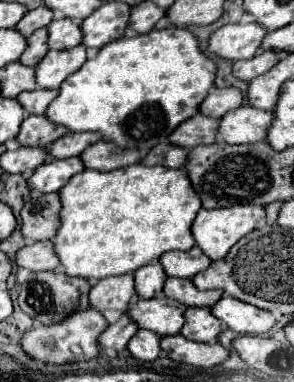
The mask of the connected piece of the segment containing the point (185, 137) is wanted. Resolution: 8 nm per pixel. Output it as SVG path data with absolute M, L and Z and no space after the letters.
M197 114L191 120L185 120L173 134L169 134L169 142L185 150L191 150L199 144L215 142L217 134L219 134L219 120Z

